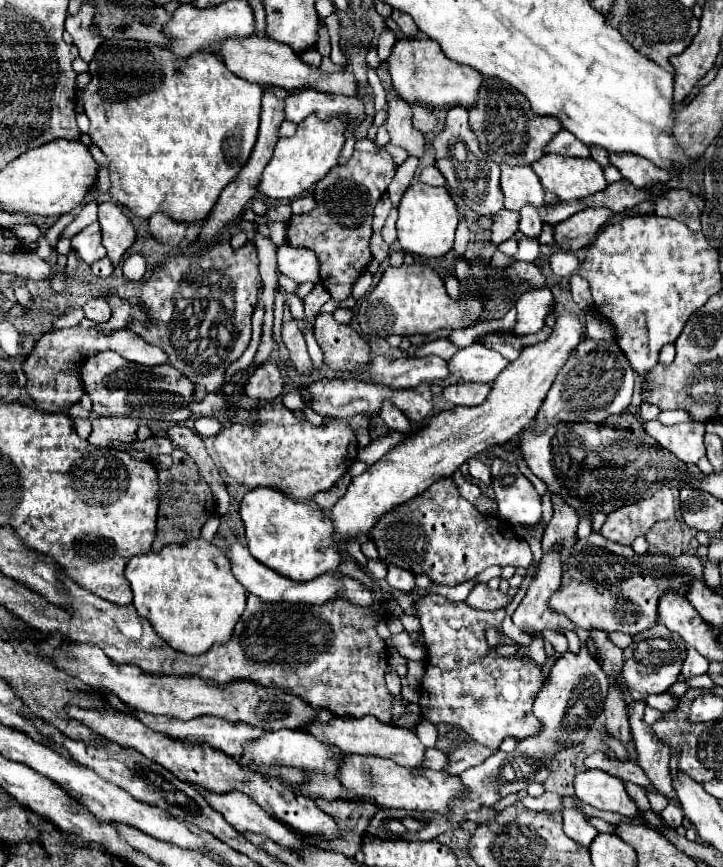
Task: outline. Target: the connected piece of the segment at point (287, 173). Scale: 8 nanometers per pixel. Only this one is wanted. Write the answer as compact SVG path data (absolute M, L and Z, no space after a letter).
M308 116L304 122L298 124L294 136L278 140L272 160L268 162L262 178L258 180L258 192L270 200L290 200L310 190L330 172L332 166L336 166L338 154L344 146L344 132L346 126L340 118L324 122L316 116Z

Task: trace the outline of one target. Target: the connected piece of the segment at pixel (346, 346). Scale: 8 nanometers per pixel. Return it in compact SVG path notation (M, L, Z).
M332 314L316 318L314 338L332 372L354 372L370 362L370 344L354 328L336 322Z

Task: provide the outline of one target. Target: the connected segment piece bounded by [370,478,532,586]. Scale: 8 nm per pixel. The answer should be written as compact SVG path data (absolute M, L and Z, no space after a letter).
M452 478L434 482L432 496L420 494L402 506L390 510L378 518L374 534L370 534L382 562L410 570L414 574L426 574L430 580L442 586L456 586L476 578L488 566L516 566L528 568L532 562L532 550L528 542L516 536L508 522L496 516L480 514L458 492Z

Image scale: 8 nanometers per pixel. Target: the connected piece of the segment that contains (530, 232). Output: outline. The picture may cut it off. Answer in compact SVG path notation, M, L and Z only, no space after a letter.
M524 206L520 210L520 232L528 238L538 238L542 232L542 220L538 216L538 208Z

